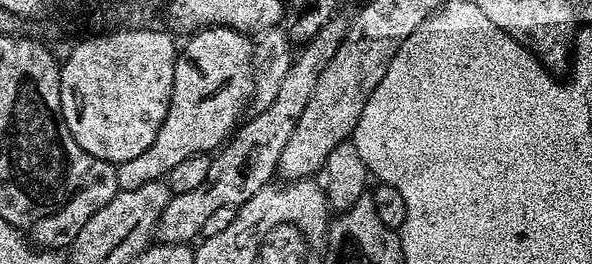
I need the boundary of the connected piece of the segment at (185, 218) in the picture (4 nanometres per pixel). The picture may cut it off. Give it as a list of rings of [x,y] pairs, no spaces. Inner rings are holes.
[[[332,16],[331,21],[325,23],[325,27],[321,27],[321,31],[317,31],[317,35],[313,35],[300,48],[303,49],[300,53],[298,50],[289,67],[289,75],[285,75],[285,80],[277,91],[277,99],[273,99],[273,103],[269,103],[265,111],[254,114],[250,118],[252,121],[244,120],[230,140],[211,157],[209,176],[205,183],[201,183],[201,187],[193,187],[193,191],[188,193],[172,196],[165,211],[161,211],[159,220],[157,237],[162,244],[185,245],[194,242],[202,234],[212,211],[230,205],[244,205],[276,176],[281,151],[285,149],[289,135],[293,133],[293,127],[297,127],[297,119],[301,119],[301,111],[305,111],[305,103],[309,103],[309,95],[313,95],[313,87],[317,87],[321,71],[325,71],[329,59],[337,55],[347,35],[348,18],[339,16]]]

